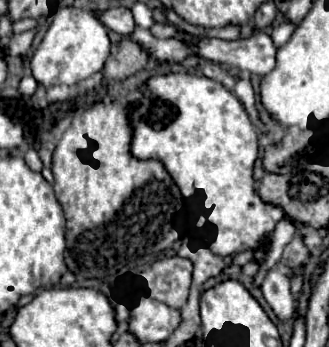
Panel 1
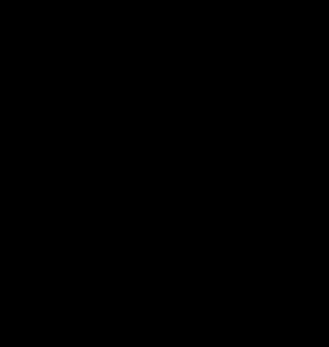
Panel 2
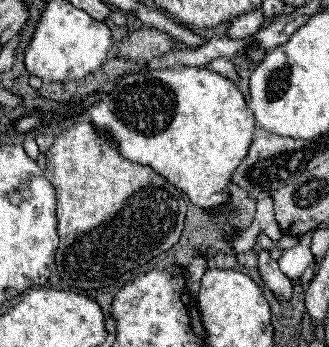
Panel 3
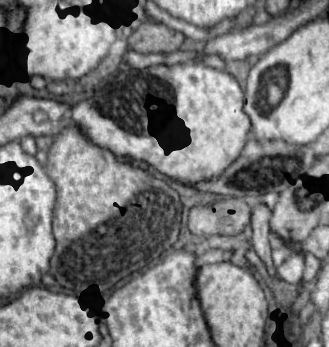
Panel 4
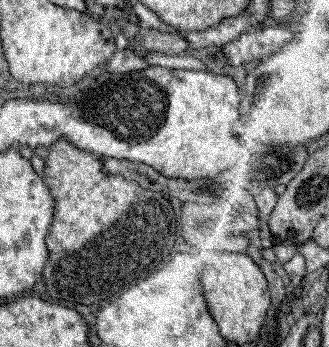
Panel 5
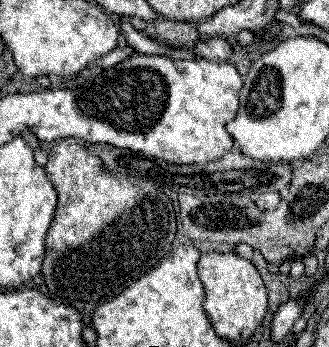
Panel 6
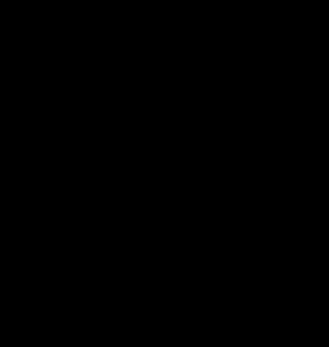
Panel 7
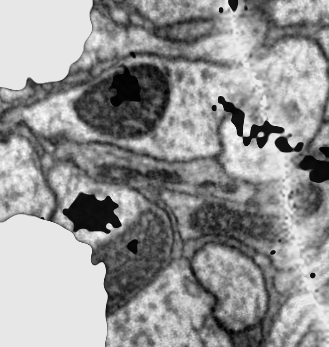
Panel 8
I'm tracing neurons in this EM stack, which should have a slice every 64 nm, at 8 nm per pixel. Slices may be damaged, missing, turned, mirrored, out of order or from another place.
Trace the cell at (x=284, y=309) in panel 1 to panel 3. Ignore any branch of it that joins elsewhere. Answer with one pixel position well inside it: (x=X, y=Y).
(x=282, y=286)

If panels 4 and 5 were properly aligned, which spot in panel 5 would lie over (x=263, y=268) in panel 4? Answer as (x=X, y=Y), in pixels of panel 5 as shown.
(x=266, y=260)

